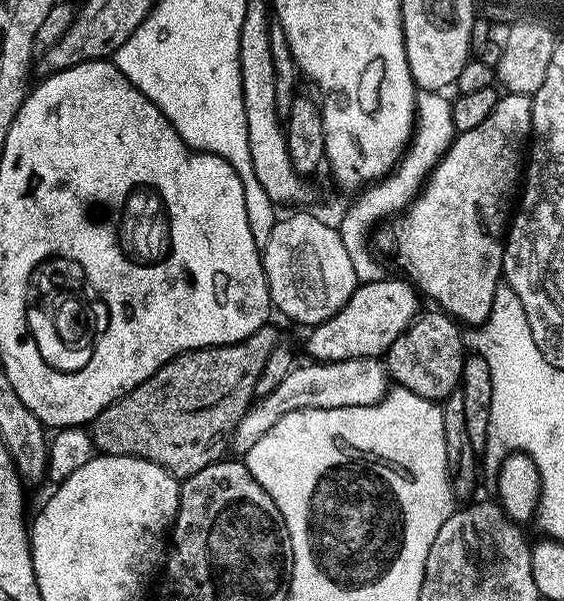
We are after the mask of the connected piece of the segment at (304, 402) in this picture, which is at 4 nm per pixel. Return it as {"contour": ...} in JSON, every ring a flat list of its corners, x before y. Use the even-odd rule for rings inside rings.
{"contour":[[352,358,342,362,319,362,315,361,312,366,295,365,288,376,268,396,257,399,246,409,246,415,240,420,240,424,234,430,232,439,233,449,239,450,239,455,246,455,288,412,307,410,308,408,336,408,337,406,374,406,386,397,388,393,388,375,385,365,378,358]]}

